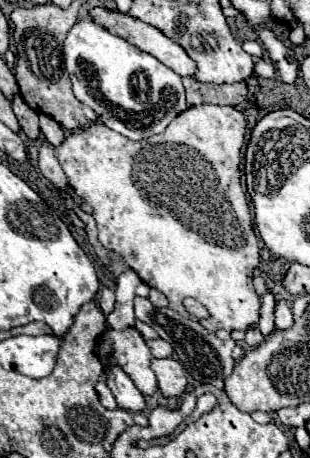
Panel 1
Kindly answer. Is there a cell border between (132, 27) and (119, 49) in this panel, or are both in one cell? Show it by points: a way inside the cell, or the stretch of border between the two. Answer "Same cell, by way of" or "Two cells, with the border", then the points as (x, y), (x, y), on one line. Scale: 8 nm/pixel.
Two cells, with the border (92, 19), (98, 26), (108, 30), (110, 34), (127, 40), (136, 48), (160, 60), (168, 68), (172, 68)

